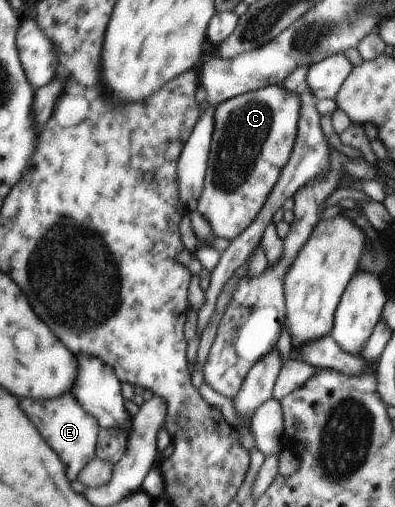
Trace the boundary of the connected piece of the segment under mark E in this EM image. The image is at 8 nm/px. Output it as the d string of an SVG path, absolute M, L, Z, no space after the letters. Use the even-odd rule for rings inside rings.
M72 392L62 395L60 401L46 401L46 403L34 401L30 405L26 399L24 407L30 413L30 417L40 425L46 441L60 453L60 457L64 457L64 461L68 461L68 473L72 473L72 479L76 481L80 471L97 457L99 433L102 428L99 421L80 405ZM54 403L58 403L58 407L54 407Z

